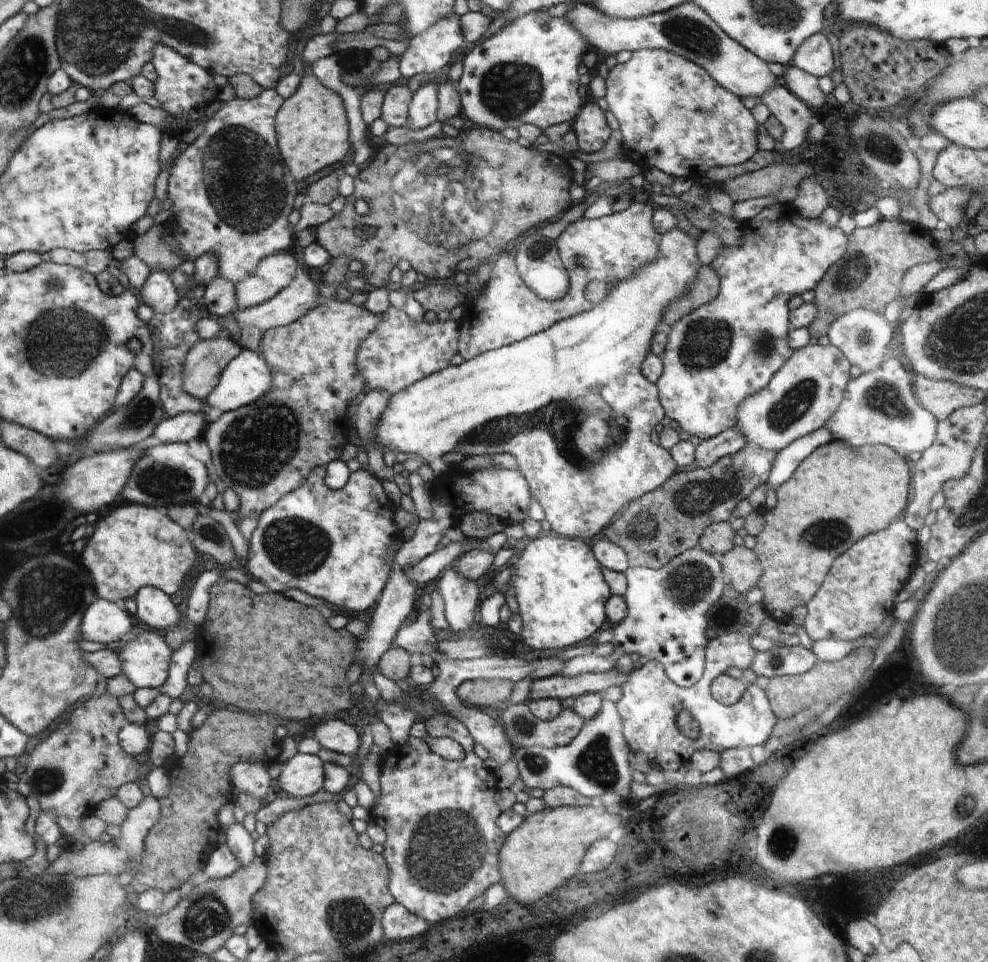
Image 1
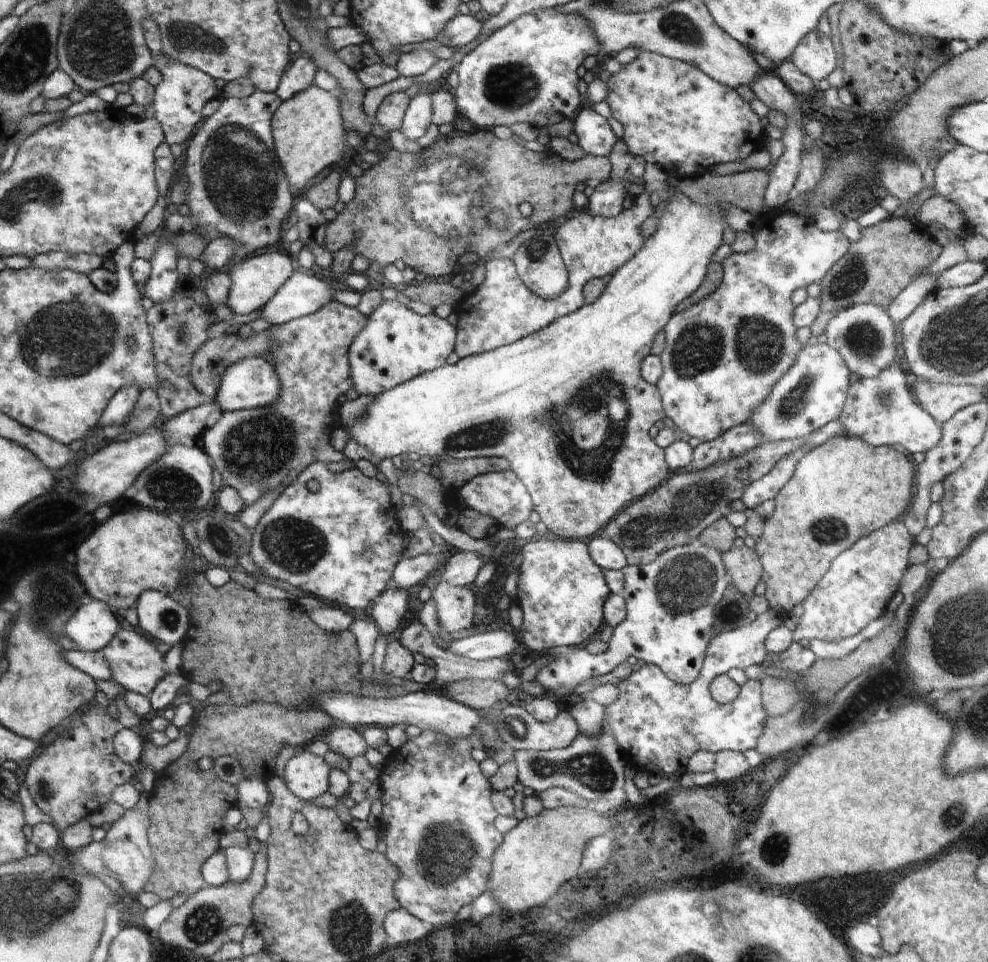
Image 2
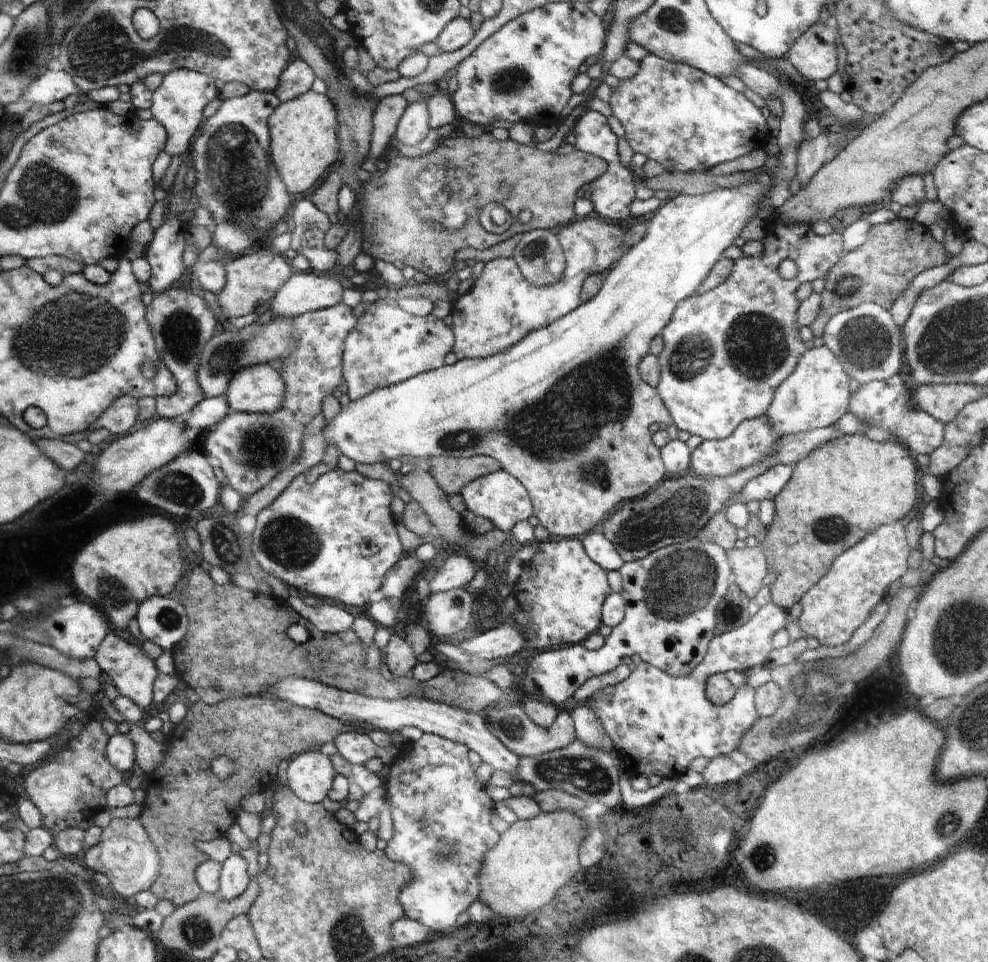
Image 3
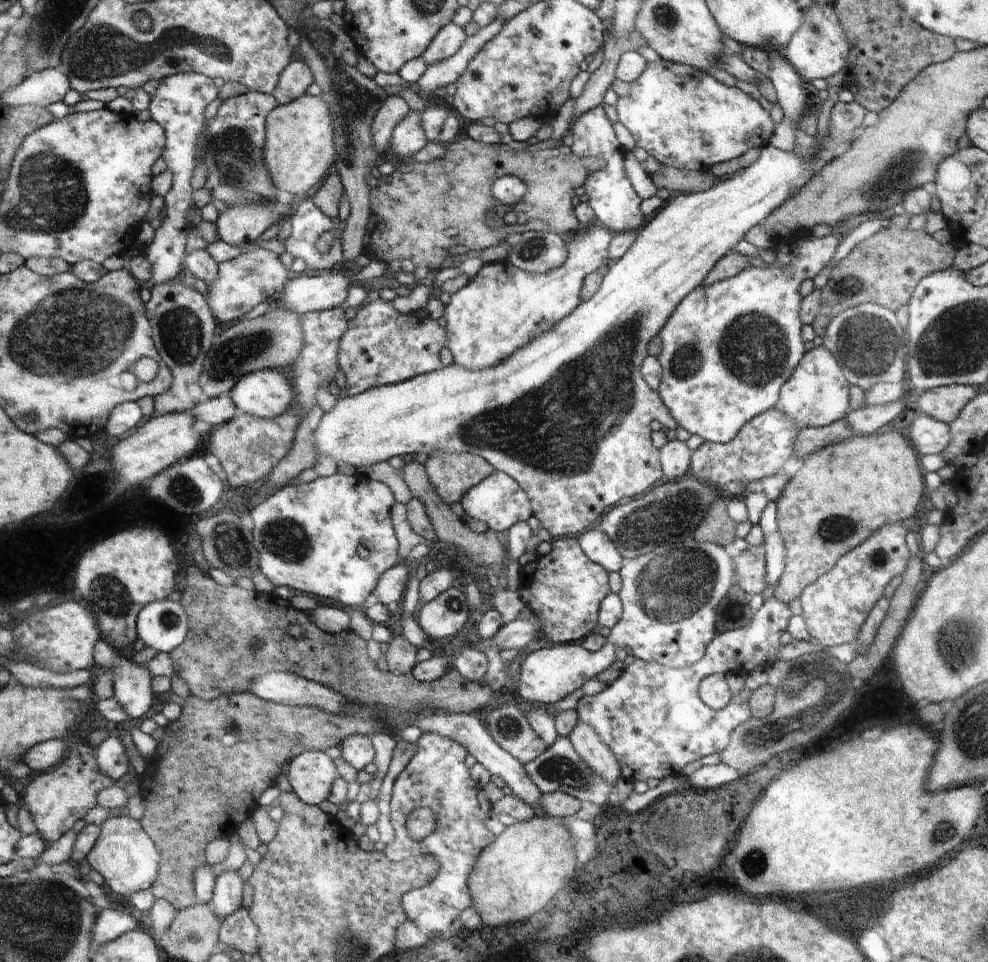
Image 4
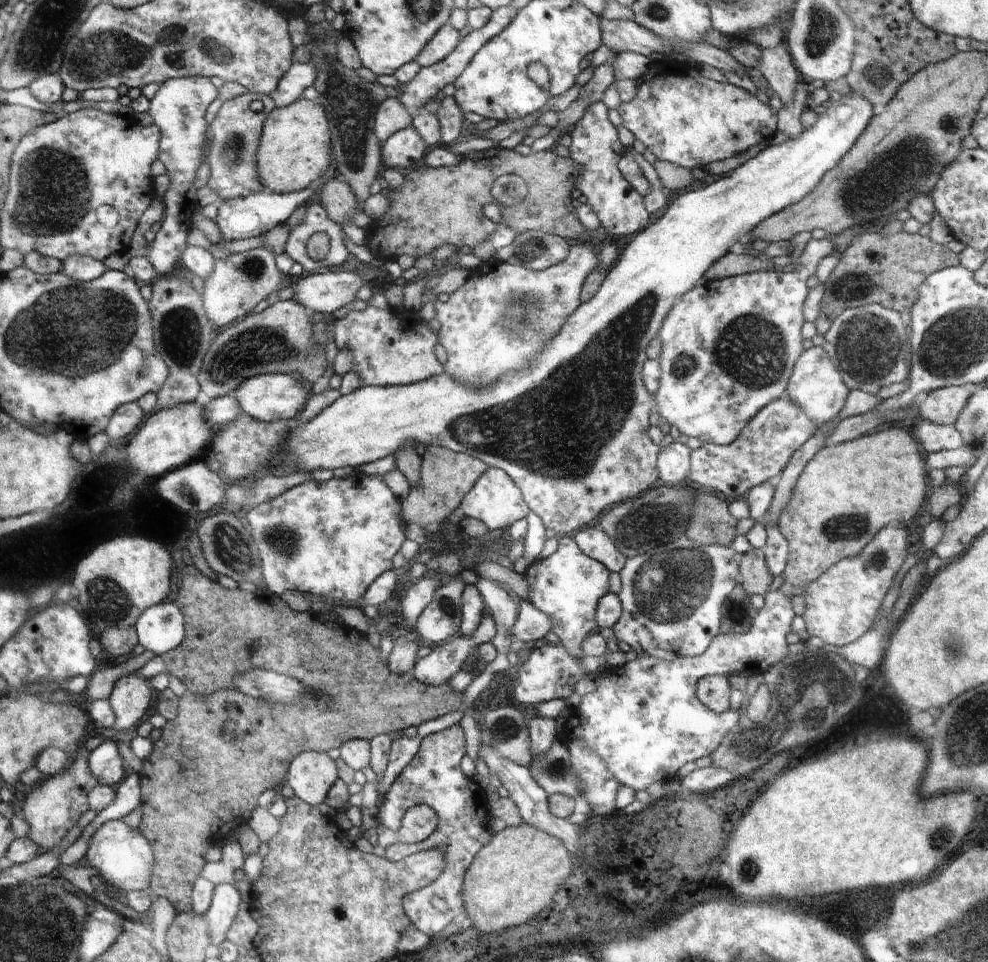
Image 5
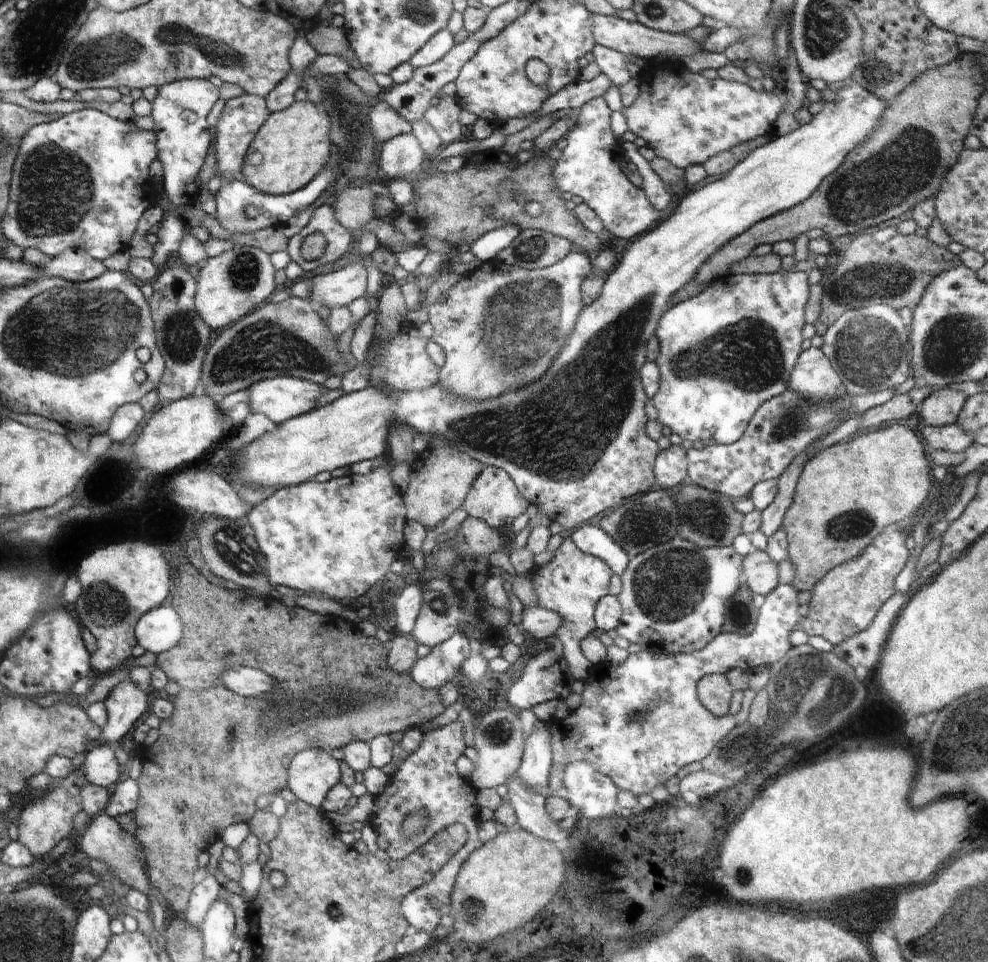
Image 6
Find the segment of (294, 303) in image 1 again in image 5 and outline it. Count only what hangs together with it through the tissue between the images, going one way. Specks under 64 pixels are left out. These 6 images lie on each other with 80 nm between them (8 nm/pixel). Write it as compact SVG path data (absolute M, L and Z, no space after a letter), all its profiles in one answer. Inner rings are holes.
M342 270L341 272L314 272L305 274L298 281L289 283L293 288L293 298L313 313L332 314L339 308L354 302L358 290L363 286L362 278L356 272Z

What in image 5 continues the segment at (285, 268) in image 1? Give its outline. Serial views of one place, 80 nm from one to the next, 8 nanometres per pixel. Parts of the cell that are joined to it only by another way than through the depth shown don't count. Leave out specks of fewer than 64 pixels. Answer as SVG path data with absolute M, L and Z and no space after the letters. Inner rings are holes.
M258 247L241 253L232 253L229 257L215 261L213 273L204 282L203 307L215 327L244 318L252 308L272 292L278 290L282 276L274 262L274 253L266 247Z

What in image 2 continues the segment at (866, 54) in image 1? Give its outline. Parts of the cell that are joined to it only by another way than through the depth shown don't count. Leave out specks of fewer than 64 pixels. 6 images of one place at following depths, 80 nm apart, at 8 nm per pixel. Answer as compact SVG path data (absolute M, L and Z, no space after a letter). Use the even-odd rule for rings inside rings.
M860 1L850 2L843 9L839 18L838 32L840 32L840 42L842 44L842 64L844 85L854 97L860 108L870 112L884 112L889 110L896 102L902 102L915 92L925 80L943 64L946 64L954 57L948 41L941 41L932 37L911 35L898 32L889 24L886 24L876 11L866 8Z

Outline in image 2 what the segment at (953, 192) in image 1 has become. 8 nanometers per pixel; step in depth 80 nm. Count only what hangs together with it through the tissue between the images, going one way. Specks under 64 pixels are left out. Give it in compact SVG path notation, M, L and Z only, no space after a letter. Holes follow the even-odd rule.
M933 195L922 204L921 212L917 212L916 221L929 226L928 222L935 222L938 227L947 229L958 237L965 238L971 234L967 230L967 220L955 202L948 201L942 195Z

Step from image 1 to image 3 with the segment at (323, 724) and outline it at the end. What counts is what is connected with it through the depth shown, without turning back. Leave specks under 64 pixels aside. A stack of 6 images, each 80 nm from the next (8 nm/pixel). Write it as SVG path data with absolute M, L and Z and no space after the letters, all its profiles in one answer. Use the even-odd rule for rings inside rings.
M348 730L344 734L338 734L333 740L337 754L351 765L365 765L372 757L381 758L383 764L389 767L396 759L399 752L398 745L378 746L369 739L367 732L361 730Z

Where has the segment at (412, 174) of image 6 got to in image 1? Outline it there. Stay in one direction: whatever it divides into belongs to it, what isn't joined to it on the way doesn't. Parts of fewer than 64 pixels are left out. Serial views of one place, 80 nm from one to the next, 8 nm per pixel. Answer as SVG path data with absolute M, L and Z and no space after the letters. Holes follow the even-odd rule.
M424 81L411 98L408 126L419 129L438 120L439 112L438 86Z

